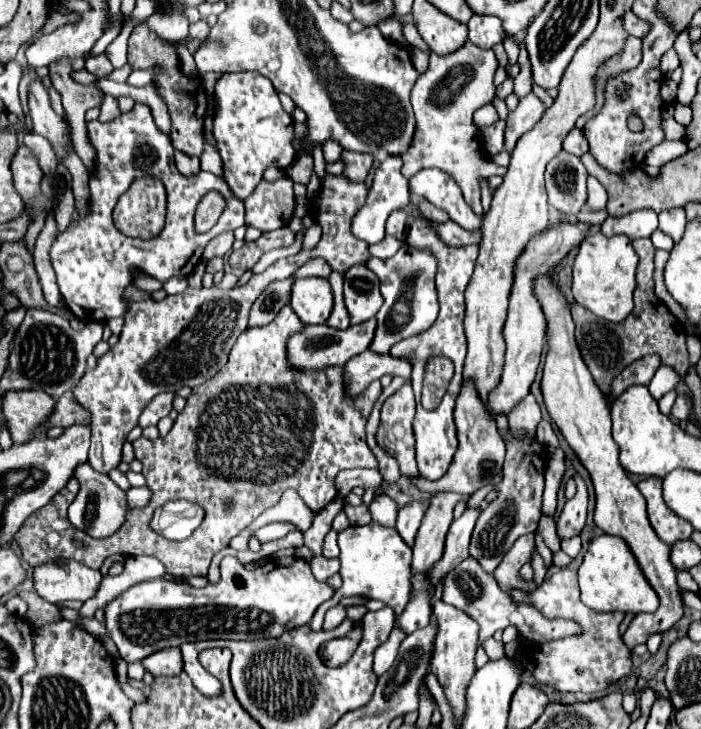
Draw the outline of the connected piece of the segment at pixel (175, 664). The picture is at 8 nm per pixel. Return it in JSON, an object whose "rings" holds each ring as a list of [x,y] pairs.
{"rings":[[[163,648],[143,660],[143,666],[153,676],[177,676],[183,670],[179,648]]]}

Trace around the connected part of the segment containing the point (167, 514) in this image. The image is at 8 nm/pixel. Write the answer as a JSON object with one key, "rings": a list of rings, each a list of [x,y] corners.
{"rings":[[[175,500],[155,510],[151,528],[169,540],[185,540],[203,520],[203,508],[197,504]]]}

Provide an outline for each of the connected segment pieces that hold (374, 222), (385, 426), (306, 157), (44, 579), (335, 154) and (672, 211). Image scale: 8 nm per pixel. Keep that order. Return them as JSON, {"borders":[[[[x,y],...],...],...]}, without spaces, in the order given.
{"borders":[[[[387,156],[375,168],[373,186],[371,186],[371,190],[367,194],[367,200],[359,208],[359,212],[353,216],[353,222],[351,222],[351,232],[359,240],[365,240],[367,244],[381,242],[385,238],[385,220],[389,218],[389,214],[393,210],[407,208],[407,204],[409,204],[409,184],[407,184],[407,178],[401,174],[401,166],[403,166],[401,156]]],[[[403,384],[391,398],[385,400],[381,408],[381,426],[377,432],[379,444],[391,452],[407,478],[417,476],[415,464],[415,438],[411,422],[415,416],[415,394],[411,384]]],[[[307,152],[297,154],[295,160],[293,160],[293,164],[285,170],[285,174],[287,174],[293,182],[301,182],[301,184],[307,184],[307,182],[309,182],[311,172],[313,172],[313,157]]],[[[55,560],[33,568],[35,592],[47,602],[89,600],[101,584],[101,572],[83,566],[77,560]]],[[[327,140],[327,142],[323,142],[325,162],[335,162],[335,160],[339,160],[339,158],[341,158],[341,152],[343,152],[343,148],[341,148],[339,142],[335,142],[335,140]]],[[[669,208],[659,212],[659,228],[669,234],[673,240],[679,240],[679,236],[683,236],[685,232],[685,210],[683,208]]]]}

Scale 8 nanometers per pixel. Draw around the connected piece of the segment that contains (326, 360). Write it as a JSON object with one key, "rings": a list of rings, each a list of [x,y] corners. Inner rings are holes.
{"rings":[[[367,320],[357,326],[349,326],[347,330],[335,330],[327,324],[303,324],[303,328],[289,336],[287,340],[287,362],[297,370],[325,370],[329,366],[343,366],[351,356],[365,352],[371,344],[371,336],[375,332],[375,320]]]}

